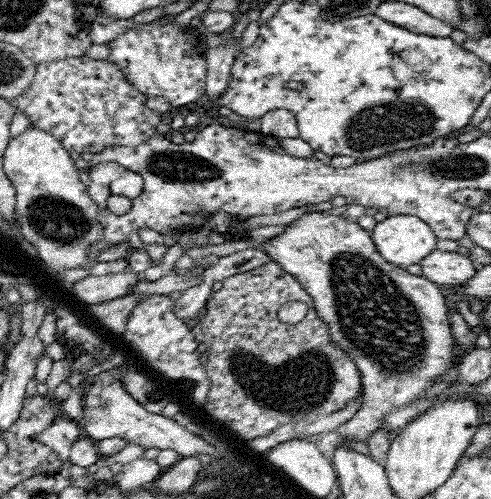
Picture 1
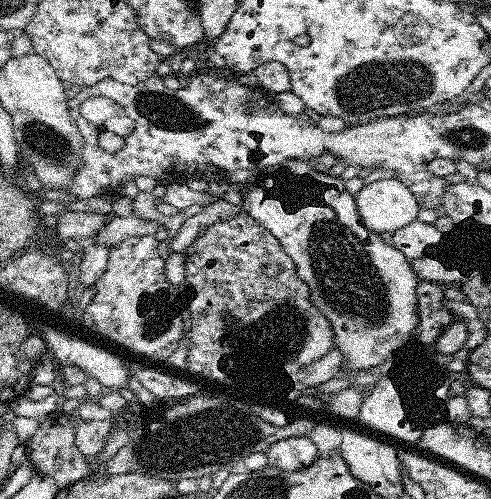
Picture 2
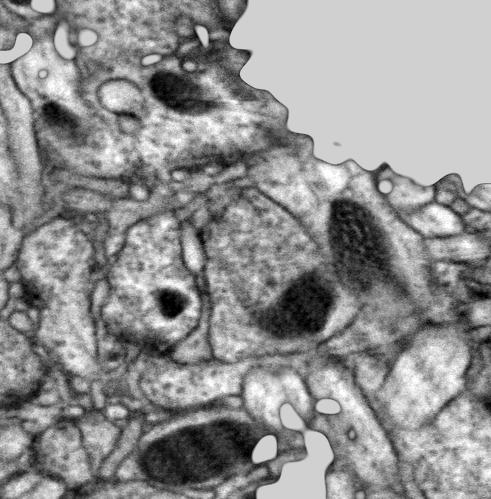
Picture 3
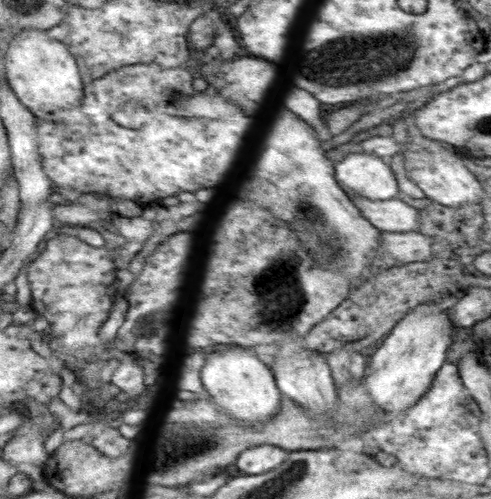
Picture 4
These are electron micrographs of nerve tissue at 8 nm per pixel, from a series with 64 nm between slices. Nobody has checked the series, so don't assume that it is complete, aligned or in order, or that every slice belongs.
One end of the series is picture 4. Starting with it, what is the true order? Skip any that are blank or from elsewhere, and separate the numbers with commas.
4, 3, 2, 1

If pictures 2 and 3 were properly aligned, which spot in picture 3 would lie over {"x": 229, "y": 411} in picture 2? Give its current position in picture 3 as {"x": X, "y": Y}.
{"x": 231, "y": 426}

